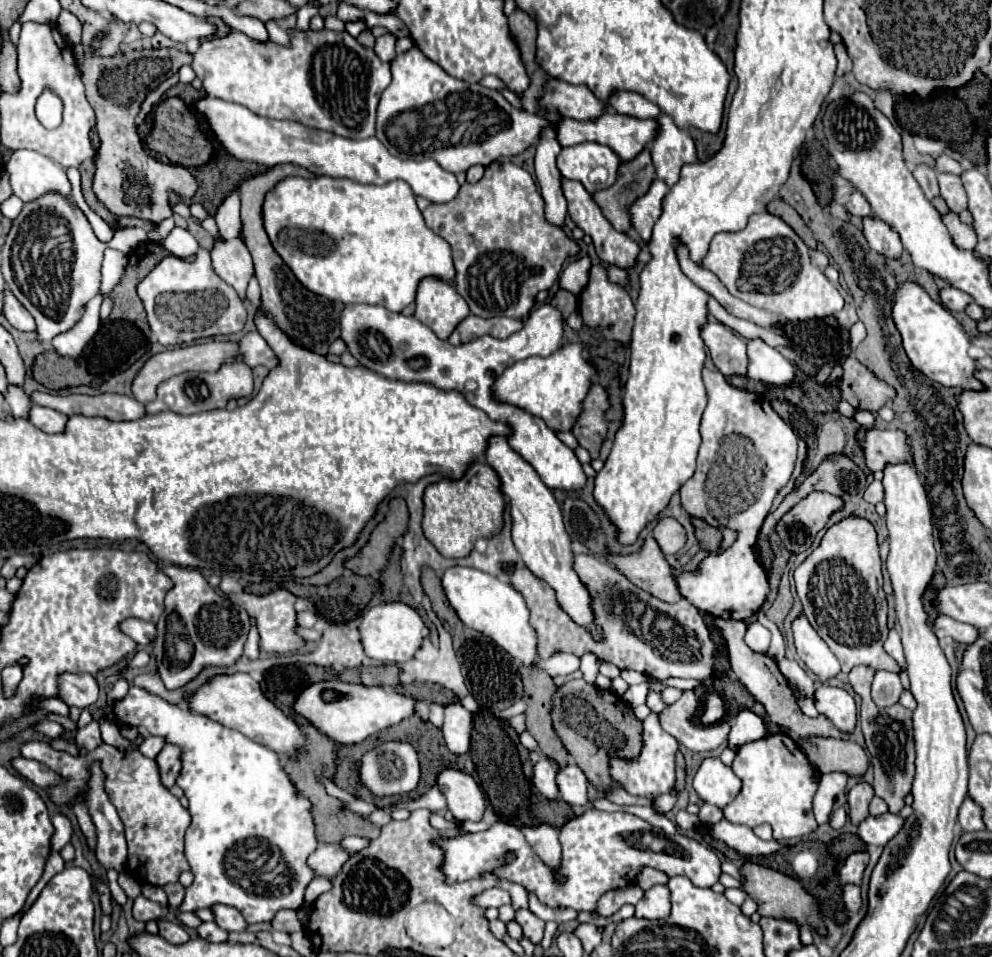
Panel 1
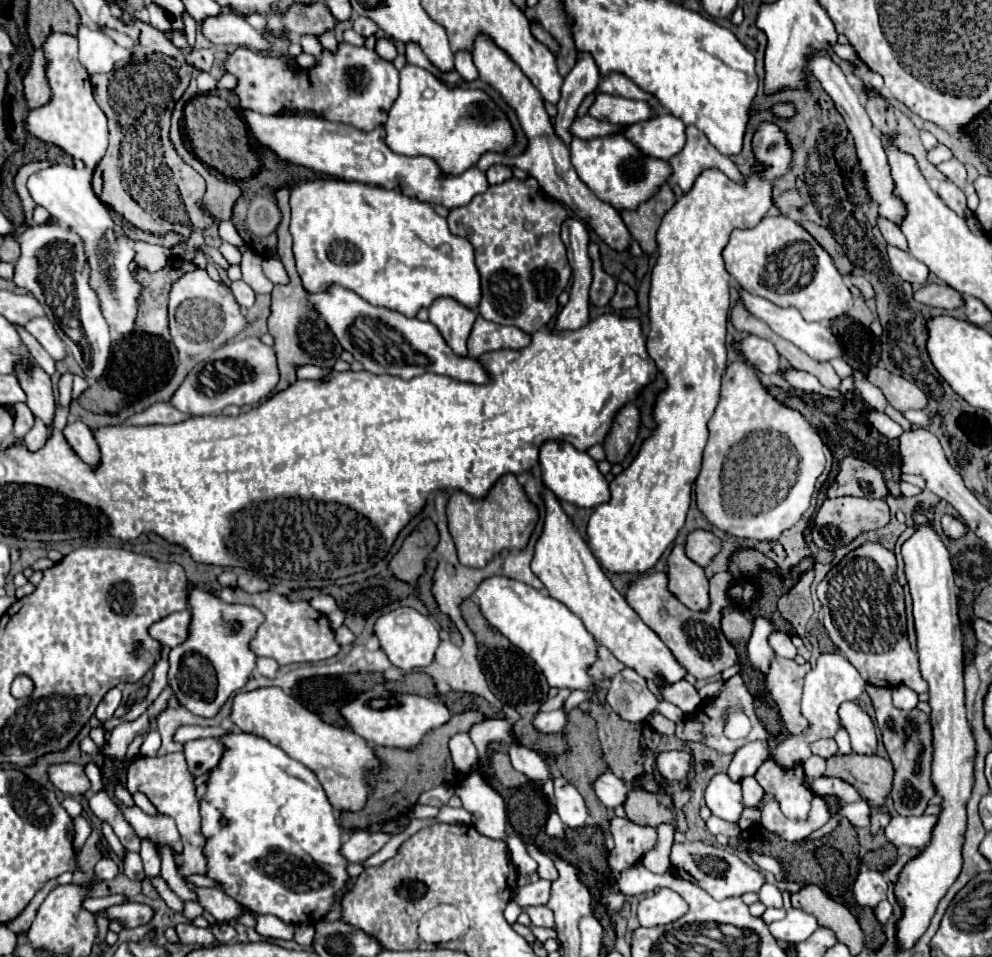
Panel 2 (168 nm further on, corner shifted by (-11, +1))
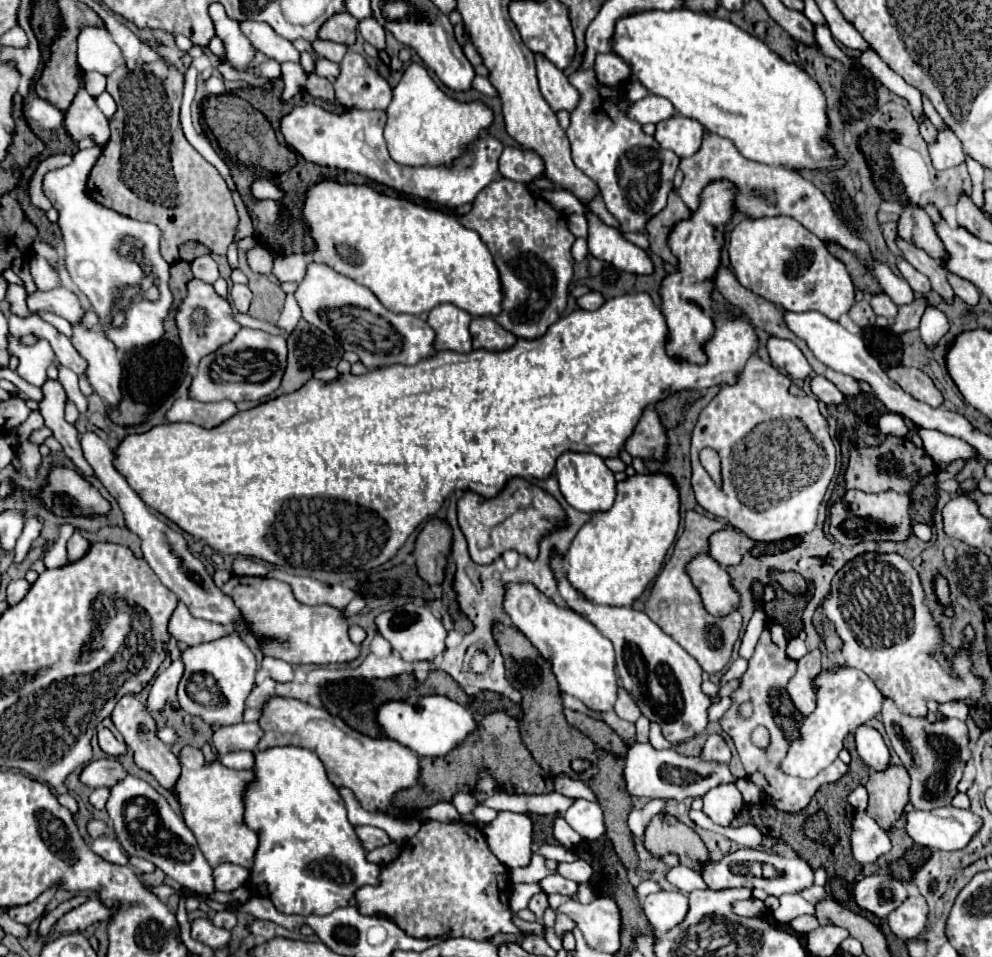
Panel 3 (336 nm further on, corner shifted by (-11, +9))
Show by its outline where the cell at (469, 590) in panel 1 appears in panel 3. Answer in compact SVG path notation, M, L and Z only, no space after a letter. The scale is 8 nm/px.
M512 584L506 586L504 608L514 626L552 662L552 670L560 682L560 690L576 696L594 712L608 712L618 698L618 674L614 662L612 642L598 632L598 628L584 616L570 608L558 608L548 602L534 586Z

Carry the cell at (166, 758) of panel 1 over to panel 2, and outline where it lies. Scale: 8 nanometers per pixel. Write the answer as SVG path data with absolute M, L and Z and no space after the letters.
M200 738L200 740L186 742L184 756L186 756L188 772L194 778L206 774L208 770L212 770L212 766L216 766L222 752L224 752L224 748L220 746L218 738Z

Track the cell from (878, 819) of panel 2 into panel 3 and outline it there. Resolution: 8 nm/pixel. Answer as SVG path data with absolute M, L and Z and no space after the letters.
M858 812L852 822L852 856L858 864L874 862L878 856L890 852L890 840L880 826L866 812Z

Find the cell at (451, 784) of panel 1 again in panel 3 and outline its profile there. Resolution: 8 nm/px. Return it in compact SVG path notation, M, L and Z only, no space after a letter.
M498 812L496 820L486 824L484 836L492 854L508 868L522 868L532 858L532 818L526 814Z

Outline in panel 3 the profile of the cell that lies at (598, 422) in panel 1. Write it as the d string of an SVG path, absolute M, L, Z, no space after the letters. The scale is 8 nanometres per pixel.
M648 408L640 418L636 434L632 434L632 438L626 442L626 452L642 460L654 460L656 454L656 458L662 460L666 450L668 450L668 436L664 432L660 416L656 414L654 408Z

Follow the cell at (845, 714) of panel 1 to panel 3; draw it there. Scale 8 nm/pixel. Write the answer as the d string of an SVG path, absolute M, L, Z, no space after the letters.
M860 726L860 730L856 730L854 736L856 736L858 756L864 760L868 768L882 772L890 766L890 750L884 744L878 730L874 730L872 726Z

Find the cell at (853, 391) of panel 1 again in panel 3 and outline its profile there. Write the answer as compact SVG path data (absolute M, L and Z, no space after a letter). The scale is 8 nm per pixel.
M896 366L888 370L888 376L898 382L910 396L914 396L920 402L926 402L932 408L942 406L944 398L940 394L940 390L934 386L932 378L928 374L924 374L922 370L916 368L906 368L906 366Z

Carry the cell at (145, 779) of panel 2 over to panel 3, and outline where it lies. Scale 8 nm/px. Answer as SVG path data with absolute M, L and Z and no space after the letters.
M184 746L180 752L180 764L182 776L176 784L180 808L184 812L184 822L194 832L208 864L214 868L220 862L232 862L244 868L252 868L258 848L258 834L244 822L244 792L254 782L254 772L230 770L218 760L208 764L202 750L192 746Z

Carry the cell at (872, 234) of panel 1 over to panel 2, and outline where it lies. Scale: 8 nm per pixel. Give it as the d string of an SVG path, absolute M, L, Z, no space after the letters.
M886 246L888 248L888 258L890 258L890 266L892 270L902 276L906 282L912 284L922 284L928 278L928 266L924 262L920 262L918 258L914 258L908 250L900 250L896 246Z

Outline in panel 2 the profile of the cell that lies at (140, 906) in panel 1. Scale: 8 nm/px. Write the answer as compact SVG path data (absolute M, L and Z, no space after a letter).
M126 902L126 904L120 904L120 906L110 906L106 912L108 912L110 920L122 920L126 924L126 928L148 924L154 918L154 910L150 906L136 904L136 902Z

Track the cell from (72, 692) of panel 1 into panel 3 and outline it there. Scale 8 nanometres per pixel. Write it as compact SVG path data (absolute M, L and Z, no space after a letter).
M124 696L118 704L116 704L116 710L112 712L112 722L114 726L118 728L118 732L124 736L124 742L126 746L132 750L134 754L134 762L138 768L150 772L156 782L166 788L174 798L176 798L176 782L180 778L180 760L178 756L170 750L168 744L164 744L160 738L158 738L158 728L156 728L156 722L152 718L152 714L146 710L146 706L136 700L134 696Z

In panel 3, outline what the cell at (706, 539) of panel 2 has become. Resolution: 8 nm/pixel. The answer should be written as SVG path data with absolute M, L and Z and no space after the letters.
M722 530L710 538L710 556L716 558L722 566L740 564L742 556L754 548L754 540L744 536L740 530Z

